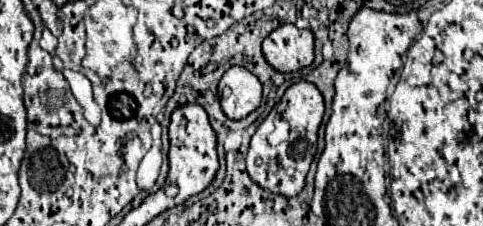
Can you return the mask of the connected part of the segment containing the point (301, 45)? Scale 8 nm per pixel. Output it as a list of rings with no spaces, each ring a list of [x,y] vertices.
[[[282,24],[266,36],[262,52],[278,72],[296,72],[314,60],[314,34],[294,24]]]

